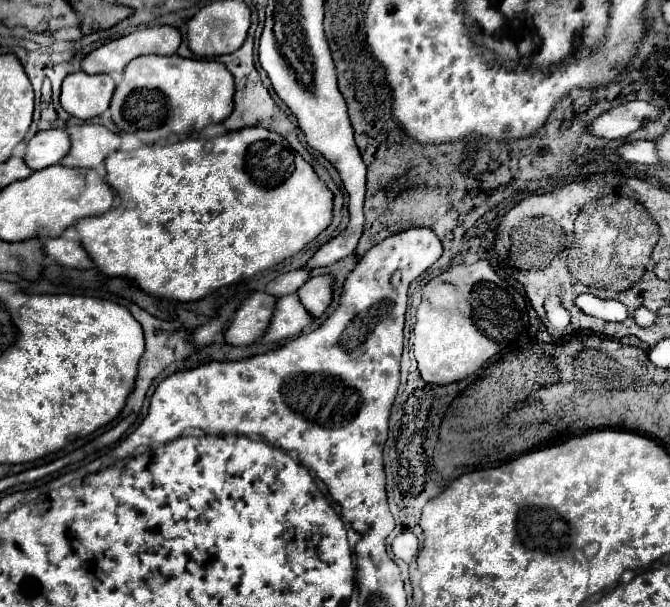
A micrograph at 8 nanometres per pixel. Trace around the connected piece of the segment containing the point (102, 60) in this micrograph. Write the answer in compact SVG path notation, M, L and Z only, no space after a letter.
M158 25L158 27L146 27L146 29L138 29L130 35L124 35L116 41L110 41L110 43L104 43L100 45L98 49L94 49L92 53L88 53L82 61L82 71L86 71L88 75L92 73L112 73L112 71L118 71L122 73L124 67L140 57L140 55L174 55L176 49L180 47L180 41L182 41L182 35L176 27L170 27L170 25Z

